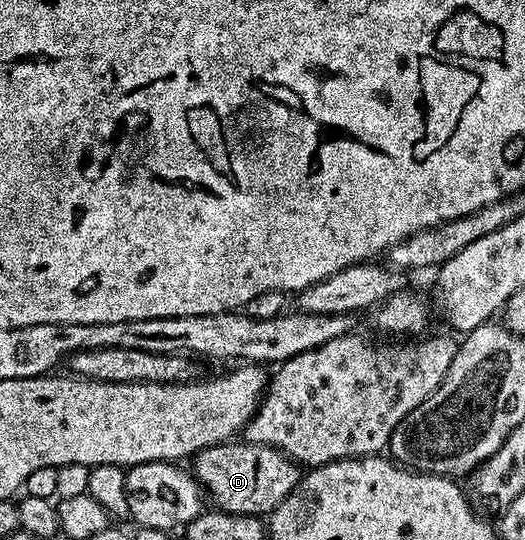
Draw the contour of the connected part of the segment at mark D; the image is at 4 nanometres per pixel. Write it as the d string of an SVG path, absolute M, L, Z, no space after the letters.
M248 441L237 442L216 443L197 452L191 459L193 476L207 492L216 510L268 517L296 489L301 481L302 468L279 449Z

